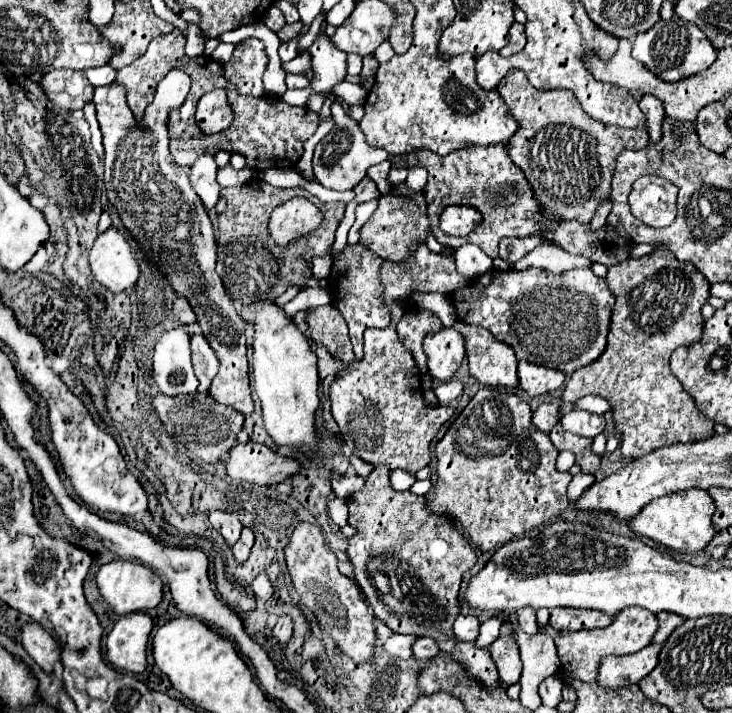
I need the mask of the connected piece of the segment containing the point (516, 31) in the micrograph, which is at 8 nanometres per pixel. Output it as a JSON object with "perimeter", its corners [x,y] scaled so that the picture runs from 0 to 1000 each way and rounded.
{"perimeter":[[[701,31],[698,42],[695,42],[695,62],[690,67],[682,70],[684,79],[701,79],[706,73],[712,73],[717,67],[717,36]]]}

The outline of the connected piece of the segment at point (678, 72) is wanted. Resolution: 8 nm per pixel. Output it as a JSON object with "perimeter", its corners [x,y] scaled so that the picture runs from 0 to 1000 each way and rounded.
{"perimeter":[[[919,22],[911,31],[900,28],[895,39],[887,39],[884,45],[876,45],[873,50],[867,50],[865,81],[878,87],[903,112],[919,115],[919,112],[930,112],[936,107],[944,107],[949,101],[960,101],[963,95],[969,95],[977,87],[977,67],[963,53],[958,39],[952,39],[944,31],[930,28],[928,22]]]}

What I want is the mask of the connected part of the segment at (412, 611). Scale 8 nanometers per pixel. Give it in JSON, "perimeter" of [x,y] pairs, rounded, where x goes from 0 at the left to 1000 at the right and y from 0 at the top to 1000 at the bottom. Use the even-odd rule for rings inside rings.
{"perimeter":[[[526,654],[510,656],[510,662],[499,670],[499,682],[496,682],[490,690],[485,690],[485,693],[480,693],[480,696],[474,698],[474,710],[477,710],[477,735],[488,743],[488,749],[477,757],[474,780],[477,780],[480,791],[482,791],[482,811],[485,811],[488,819],[493,822],[496,833],[507,842],[507,853],[510,853],[512,864],[515,864],[518,870],[523,870],[537,886],[545,886],[545,889],[567,889],[567,892],[586,892],[586,895],[592,895],[592,898],[600,903],[600,909],[602,909],[605,914],[611,914],[616,923],[622,923],[627,931],[633,931],[633,937],[638,940],[638,948],[641,948],[641,951],[646,951],[646,954],[652,954],[654,959],[668,962],[668,965],[682,962],[682,945],[679,945],[679,937],[676,937],[676,928],[673,928],[668,912],[657,912],[657,909],[652,909],[646,900],[630,900],[630,898],[624,898],[622,889],[619,889],[619,872],[622,872],[622,867],[624,867],[624,861],[627,861],[627,842],[624,842],[624,833],[627,833],[630,808],[633,808],[638,799],[643,799],[646,791],[649,791],[649,785],[652,785],[652,783],[649,783],[649,771],[646,771],[646,766],[638,760],[638,755],[619,738],[616,729],[602,727],[602,724],[594,724],[594,721],[589,721],[586,715],[581,715],[581,704],[572,701],[572,696],[567,696],[567,693],[561,693],[561,690],[540,690],[540,687],[534,684],[534,679],[531,679],[531,659],[529,659]],[[515,805],[526,805],[526,808],[531,811],[531,816],[529,816],[529,833],[520,833],[520,830],[515,827],[515,819],[512,819],[512,808],[515,808]]]}

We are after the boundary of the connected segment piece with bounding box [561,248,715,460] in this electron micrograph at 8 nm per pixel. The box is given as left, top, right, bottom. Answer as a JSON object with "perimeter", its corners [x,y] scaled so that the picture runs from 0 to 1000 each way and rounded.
{"perimeter":[[[903,348],[903,353],[898,351],[878,362],[859,362],[848,370],[832,373],[827,393],[843,424],[835,438],[829,488],[813,508],[783,522],[766,553],[766,564],[772,567],[783,567],[786,561],[802,553],[816,553],[827,558],[835,567],[840,606],[848,614],[848,623],[846,623],[848,637],[862,645],[878,642],[895,628],[906,628],[919,620],[955,620],[977,609],[974,603],[977,592],[966,589],[966,583],[960,583],[955,572],[949,572],[949,564],[933,547],[933,541],[919,527],[914,513],[914,502],[922,488],[947,482],[960,468],[958,429],[966,424],[969,396],[963,387],[955,384],[955,379],[944,367],[930,367],[925,362],[911,359],[908,353],[911,351]]]}

